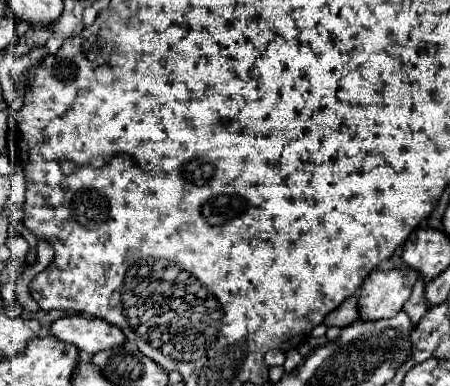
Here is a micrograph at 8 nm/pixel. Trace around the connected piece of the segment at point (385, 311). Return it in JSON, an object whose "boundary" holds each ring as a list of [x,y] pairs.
{"boundary":[[[407,266],[373,270],[359,290],[359,318],[381,320],[397,314],[411,296],[417,278],[419,274]]]}

